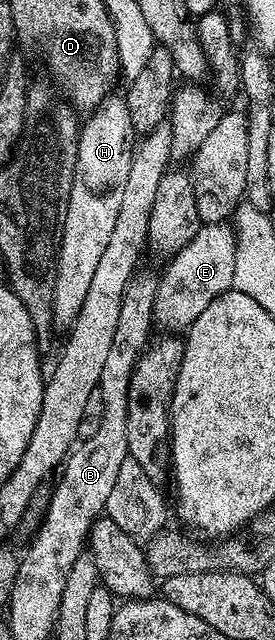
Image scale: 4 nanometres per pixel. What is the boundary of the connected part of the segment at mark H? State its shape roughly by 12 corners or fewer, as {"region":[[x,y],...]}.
{"region":[[126,99],[81,123],[52,296],[80,315],[108,247],[136,131]]}

